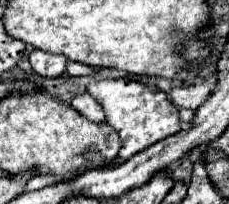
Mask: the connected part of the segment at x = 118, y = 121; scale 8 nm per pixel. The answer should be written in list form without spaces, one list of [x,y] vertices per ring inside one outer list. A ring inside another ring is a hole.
[[[93,79],[87,91],[105,109],[105,121],[121,137],[123,147],[117,155],[119,161],[127,161],[135,153],[147,149],[149,145],[181,131],[179,109],[169,101],[169,97],[163,91],[151,91],[149,87],[133,79]]]

